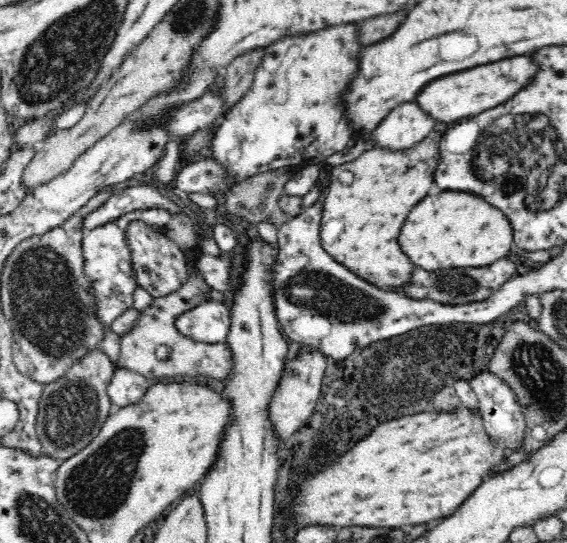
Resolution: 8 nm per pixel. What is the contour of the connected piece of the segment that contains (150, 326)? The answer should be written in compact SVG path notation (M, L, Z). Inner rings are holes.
M198 271L174 293L166 297L155 298L148 309L141 312L138 323L132 331L121 336L120 368L140 373L150 381L156 377L196 377L206 375L226 381L234 371L234 354L226 343L205 344L194 338L183 336L175 326L178 316L194 309L202 303L202 295L212 288Z

